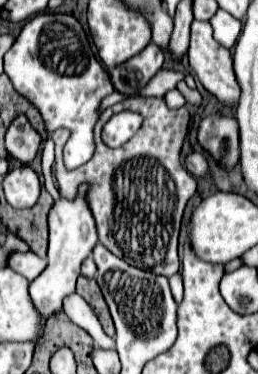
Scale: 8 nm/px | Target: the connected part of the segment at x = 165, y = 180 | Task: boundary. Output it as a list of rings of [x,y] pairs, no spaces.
[[[127,97],[125,101],[107,109],[109,117],[119,111],[141,111],[143,125],[131,141],[119,149],[109,149],[101,141],[101,123],[95,123],[95,153],[79,169],[67,171],[63,165],[63,145],[71,131],[59,129],[51,137],[55,141],[55,179],[59,191],[67,199],[75,199],[79,185],[87,185],[85,201],[91,207],[99,243],[113,255],[131,263],[133,267],[153,271],[163,277],[179,273],[177,237],[185,203],[195,193],[193,175],[183,167],[179,151],[187,135],[189,111],[169,109],[163,97]]]

